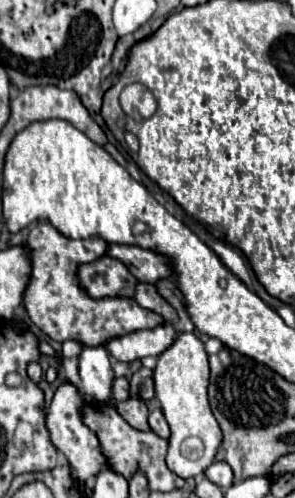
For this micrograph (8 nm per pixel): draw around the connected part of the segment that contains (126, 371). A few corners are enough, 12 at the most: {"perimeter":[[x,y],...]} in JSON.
{"perimeter":[[141,360],[115,362],[115,376],[131,378],[139,368]]}

